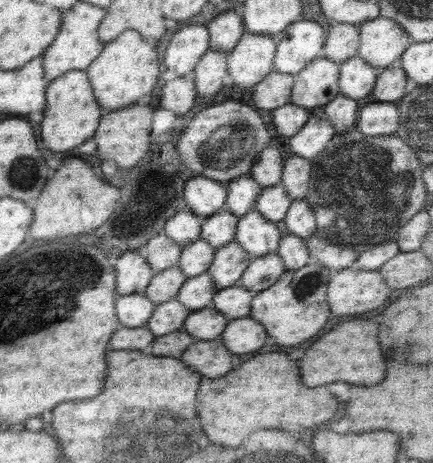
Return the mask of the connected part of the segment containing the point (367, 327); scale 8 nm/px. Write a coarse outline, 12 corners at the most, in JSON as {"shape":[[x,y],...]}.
{"shape":[[347,321],[299,361],[307,387],[377,385],[385,357],[371,321]]}

